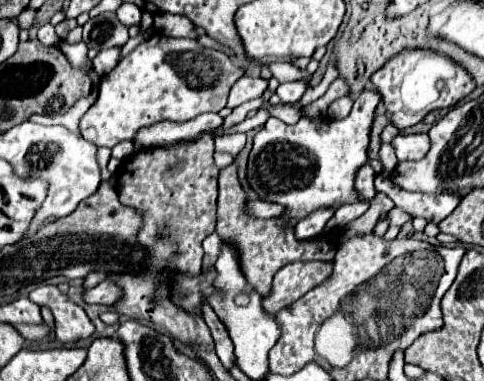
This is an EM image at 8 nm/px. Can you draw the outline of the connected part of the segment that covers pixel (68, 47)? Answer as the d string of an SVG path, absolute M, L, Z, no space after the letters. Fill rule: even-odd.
M61 40L59 48L63 50L63 54L67 54L69 62L71 62L75 68L81 68L81 70L83 70L83 64L87 62L87 46L85 46L83 42L69 44L67 40Z

